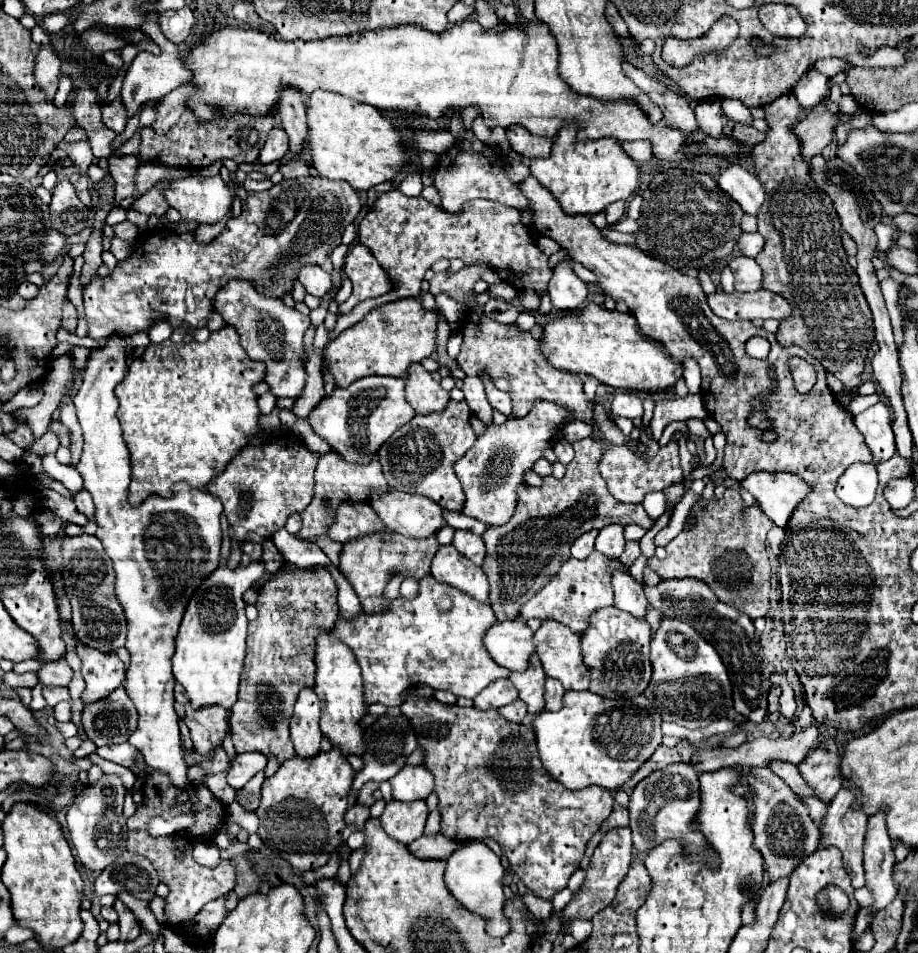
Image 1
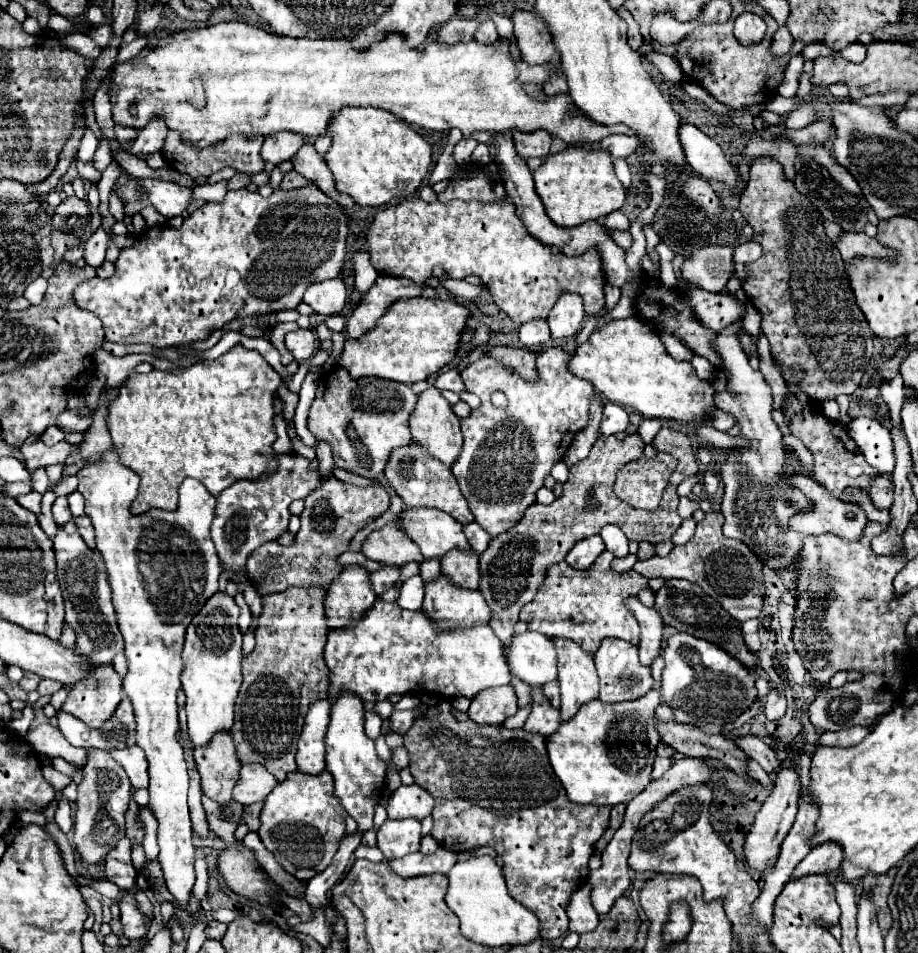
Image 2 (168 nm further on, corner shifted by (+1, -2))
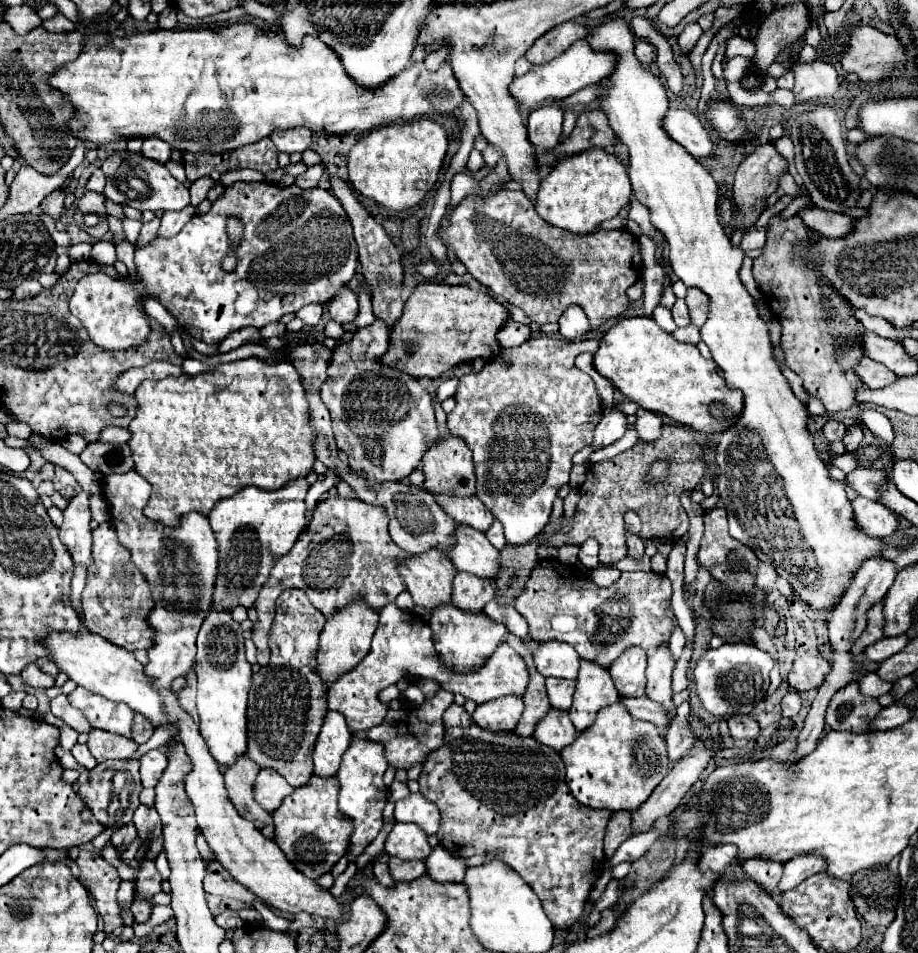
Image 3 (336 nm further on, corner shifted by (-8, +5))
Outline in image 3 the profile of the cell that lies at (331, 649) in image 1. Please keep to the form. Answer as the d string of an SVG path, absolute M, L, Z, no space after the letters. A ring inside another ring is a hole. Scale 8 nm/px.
M353 735L347 751L343 753L341 767L337 773L337 779L341 783L339 809L347 817L351 817L355 823L355 829L351 835L351 855L349 855L351 861L355 861L363 853L363 849L377 837L377 833L383 827L383 807L387 803L387 793L389 793L383 783L383 773L387 771L387 767L389 767L387 757L379 741L367 741Z

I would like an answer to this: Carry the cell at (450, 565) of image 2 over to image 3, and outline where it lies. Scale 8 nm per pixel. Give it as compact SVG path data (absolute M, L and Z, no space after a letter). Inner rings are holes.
M457 571L453 579L453 601L459 609L481 611L495 595L493 583L487 577L475 577L471 573Z

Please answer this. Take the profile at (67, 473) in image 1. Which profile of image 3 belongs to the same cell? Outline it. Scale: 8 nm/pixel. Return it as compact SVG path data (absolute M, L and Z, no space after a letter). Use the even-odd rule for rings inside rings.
M91 495L91 497L89 497L89 507L91 507L91 517L93 517L93 521L97 521L97 523L109 521L109 511L107 511L105 497L101 497L101 495Z

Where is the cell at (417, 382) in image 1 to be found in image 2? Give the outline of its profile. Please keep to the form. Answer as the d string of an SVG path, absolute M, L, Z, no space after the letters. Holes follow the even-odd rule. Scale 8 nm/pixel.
M428 386L418 398L418 404L414 408L414 416L410 416L410 432L412 440L428 450L428 454L434 460L440 460L444 466L452 468L454 462L460 456L462 448L462 432L458 428L458 416L450 410L450 404L440 396L440 392L434 386Z

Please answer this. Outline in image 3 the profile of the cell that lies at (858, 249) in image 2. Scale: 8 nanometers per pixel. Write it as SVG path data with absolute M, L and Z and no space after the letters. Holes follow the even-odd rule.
M811 207L811 209L803 209L799 211L799 217L803 219L803 223L811 229L815 229L817 233L823 233L823 237L847 237L853 227L855 227L855 217L849 217L845 213L835 213L835 211L825 211L819 207Z

